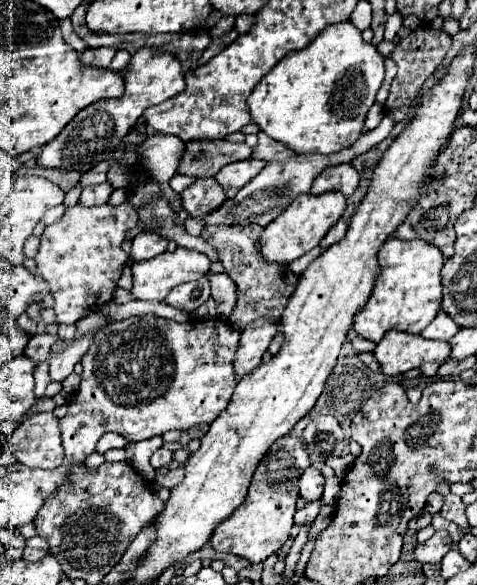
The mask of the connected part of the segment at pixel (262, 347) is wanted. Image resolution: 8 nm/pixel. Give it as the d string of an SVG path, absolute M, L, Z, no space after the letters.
M279 319L277 321L253 321L253 325L247 325L241 331L241 341L239 341L239 349L235 355L235 373L239 377L251 373L259 363L263 353L267 351L271 339L277 335L277 327L279 327Z

